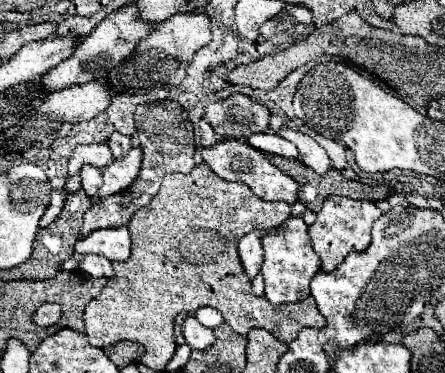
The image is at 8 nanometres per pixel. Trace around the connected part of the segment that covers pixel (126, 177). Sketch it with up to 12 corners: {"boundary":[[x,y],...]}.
{"boundary":[[130,148],[102,168],[98,198],[124,192],[142,168],[142,150]]}

